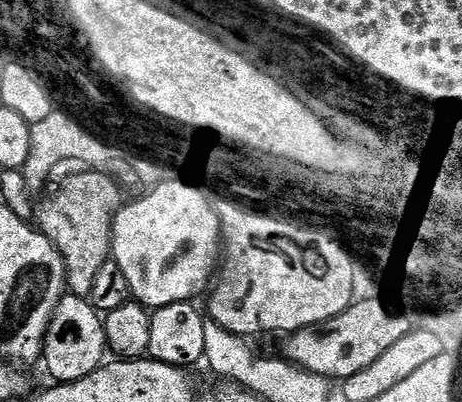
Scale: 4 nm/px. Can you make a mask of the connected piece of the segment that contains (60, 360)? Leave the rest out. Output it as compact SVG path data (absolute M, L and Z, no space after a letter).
M71 294L64 295L52 315L42 353L42 364L48 367L53 381L72 384L76 380L86 378L100 369L106 360L104 355L109 355L109 352L104 321L91 299Z

